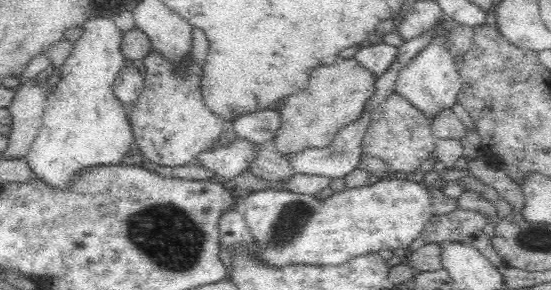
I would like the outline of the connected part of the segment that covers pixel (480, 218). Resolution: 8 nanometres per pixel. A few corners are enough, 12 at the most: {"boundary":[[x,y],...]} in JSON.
{"boundary":[[457,208],[434,216],[408,250],[442,241],[469,242],[494,266],[500,255],[482,234],[489,219]]}

